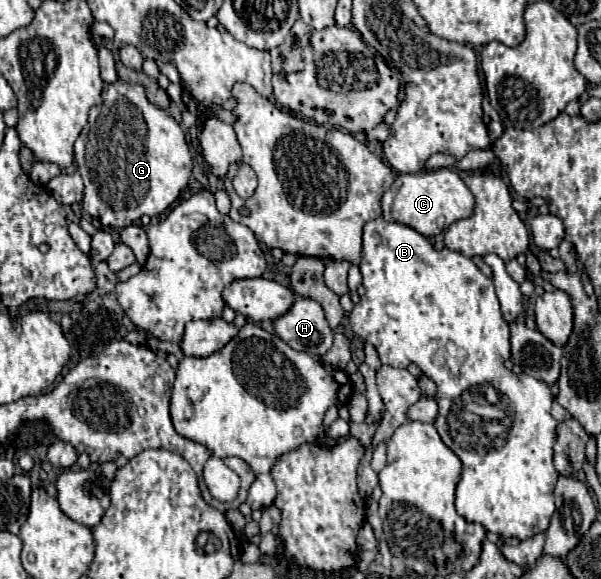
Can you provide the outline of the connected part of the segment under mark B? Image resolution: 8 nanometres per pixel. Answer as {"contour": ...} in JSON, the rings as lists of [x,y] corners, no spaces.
{"contour":[[[374,218],[364,226],[364,248],[362,248],[362,262],[360,262],[360,272],[364,278],[364,288],[366,294],[362,296],[360,304],[354,306],[354,310],[350,312],[350,328],[356,336],[360,336],[364,342],[372,344],[382,360],[382,364],[386,366],[394,366],[394,368],[406,368],[410,364],[416,364],[422,368],[422,372],[426,376],[430,376],[436,386],[436,398],[438,398],[438,406],[440,406],[440,414],[434,422],[442,442],[462,460],[462,478],[458,482],[456,488],[456,510],[460,516],[464,516],[468,522],[476,522],[482,524],[488,532],[500,534],[504,540],[510,538],[518,538],[518,540],[528,540],[540,532],[544,532],[550,524],[550,518],[554,514],[554,484],[558,480],[558,472],[554,470],[552,464],[552,446],[554,446],[554,438],[556,438],[556,420],[550,414],[550,406],[552,406],[552,392],[544,382],[538,382],[536,378],[530,378],[528,374],[512,374],[506,366],[504,360],[506,356],[510,356],[510,328],[506,324],[506,320],[502,318],[500,312],[500,302],[496,298],[494,292],[494,284],[490,278],[486,278],[480,268],[474,264],[472,258],[462,256],[460,252],[454,250],[434,250],[434,246],[416,230],[396,224],[396,222],[386,222],[384,218]]]}

